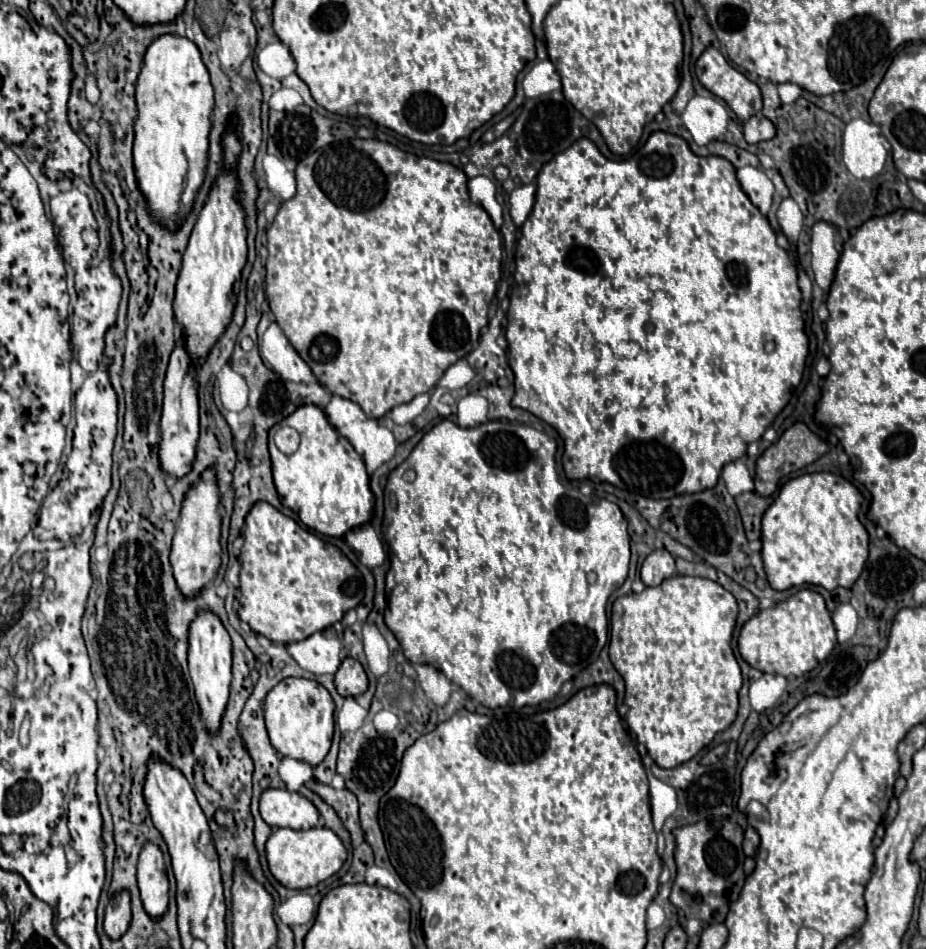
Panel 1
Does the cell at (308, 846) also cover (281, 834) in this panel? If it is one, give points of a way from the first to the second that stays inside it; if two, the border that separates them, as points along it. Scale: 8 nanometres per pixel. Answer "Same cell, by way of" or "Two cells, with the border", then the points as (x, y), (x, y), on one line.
Same cell, by way of (293, 841)

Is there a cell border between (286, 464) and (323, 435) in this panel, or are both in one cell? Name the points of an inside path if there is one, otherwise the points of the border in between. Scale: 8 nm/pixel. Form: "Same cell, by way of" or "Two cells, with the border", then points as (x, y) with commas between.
Same cell, by way of (285, 469), (309, 463)

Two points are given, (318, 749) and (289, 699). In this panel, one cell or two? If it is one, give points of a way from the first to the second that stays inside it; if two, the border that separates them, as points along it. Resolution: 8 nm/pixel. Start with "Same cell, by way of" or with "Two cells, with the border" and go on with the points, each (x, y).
Same cell, by way of (312, 749)

